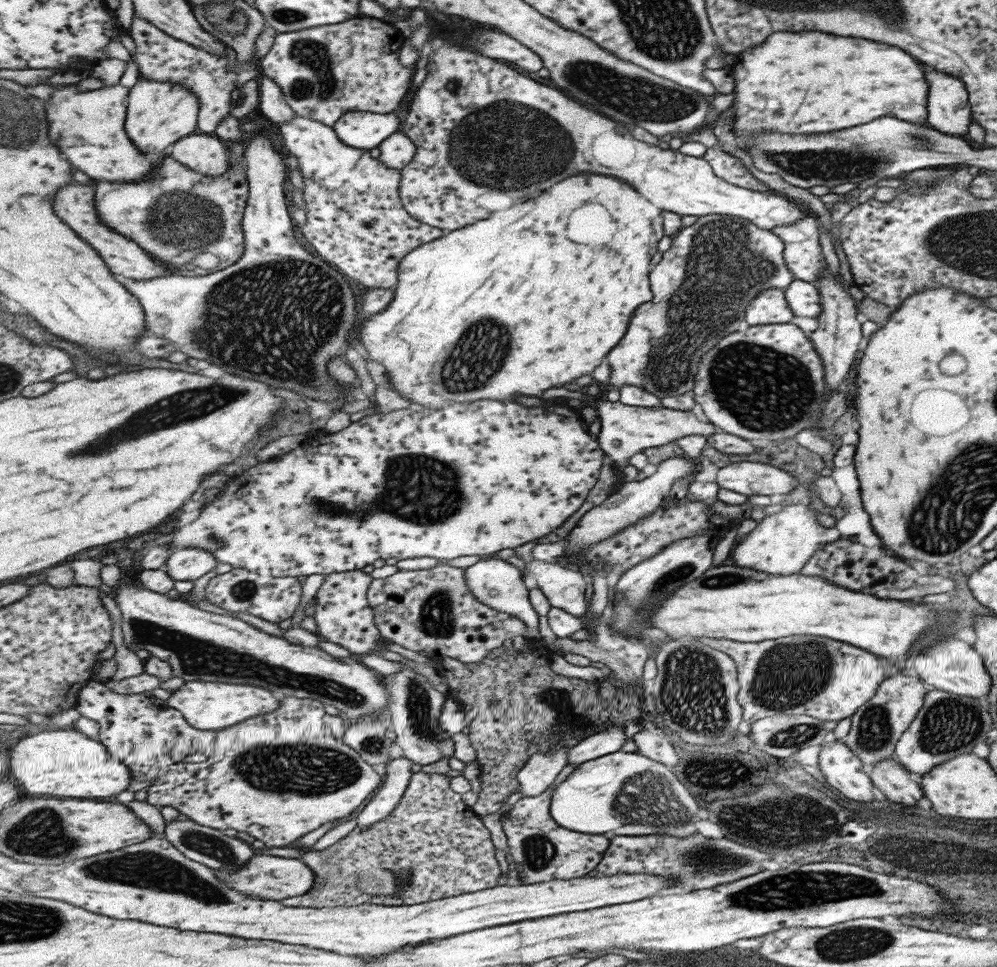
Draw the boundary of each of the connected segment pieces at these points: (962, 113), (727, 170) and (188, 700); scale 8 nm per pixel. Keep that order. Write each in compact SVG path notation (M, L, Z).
M937 70L925 72L927 92L927 122L933 130L949 136L966 138L971 124L970 106L959 78Z
M714 143L712 146L706 145L706 150L702 155L713 168L716 176L723 177L725 182L738 186L738 188L752 189L761 193L776 194L767 185L755 179L747 168L742 165L741 160L725 152L721 144Z
M180 682L167 699L171 708L184 713L188 723L201 730L221 730L259 715L276 711L280 705L269 689L249 684L224 684L215 682Z

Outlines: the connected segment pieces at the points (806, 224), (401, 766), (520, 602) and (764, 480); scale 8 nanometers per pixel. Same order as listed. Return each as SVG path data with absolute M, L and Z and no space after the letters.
M811 215L771 230L784 243L784 263L794 279L813 284L817 275L826 271L827 266L817 239L819 228L823 230L817 217Z
M395 753L386 768L386 777L382 786L360 811L357 827L373 827L397 808L412 779L413 761Z
M491 557L483 561L480 560L465 569L465 573L467 573L467 584L470 591L477 596L481 603L487 604L499 612L509 613L524 620L528 626L527 636L529 638L539 639L542 636L542 632L539 632L539 614L530 601L530 590L523 582L523 574L513 564L509 564L506 560Z
M737 462L721 467L716 483L745 498L753 494L787 494L794 488L795 476L760 462Z

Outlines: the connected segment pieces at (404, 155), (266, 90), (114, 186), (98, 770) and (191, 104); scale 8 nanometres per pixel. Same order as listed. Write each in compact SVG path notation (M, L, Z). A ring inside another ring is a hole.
M403 132L385 139L379 146L381 162L389 168L405 168L417 154L417 145Z
M261 76L260 80L261 100L259 110L267 118L279 125L293 120L297 113L285 99L281 86L273 79Z
M229 143L230 169L218 177L195 172L169 156L142 181L96 184L96 209L100 219L115 232L141 245L181 276L207 276L229 268L246 251L244 214L250 184L244 152L246 144Z
M72 726L41 731L22 738L10 753L11 776L31 794L49 794L59 798L103 798L112 800L129 788L132 772L127 764L100 740L88 738Z
M141 78L135 87L129 89L126 102L125 132L137 144L136 147L145 154L163 152L171 144L175 144L175 142L195 133L195 130L197 130L200 100L185 85Z

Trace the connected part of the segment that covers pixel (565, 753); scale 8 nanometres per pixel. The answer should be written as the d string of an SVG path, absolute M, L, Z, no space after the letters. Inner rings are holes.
M560 748L552 753L531 756L518 774L521 792L526 796L543 794L569 763L570 749Z

